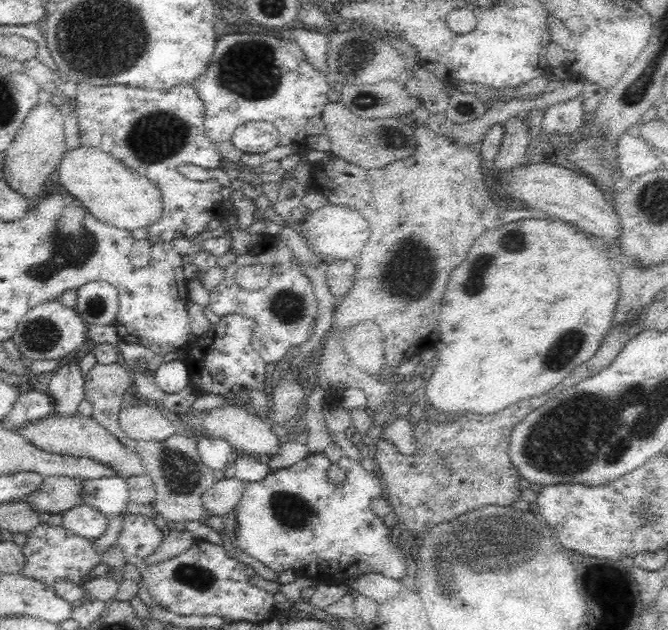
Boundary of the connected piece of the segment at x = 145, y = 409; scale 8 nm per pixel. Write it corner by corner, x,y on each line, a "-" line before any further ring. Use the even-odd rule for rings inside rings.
139,403
120,409
117,421
125,436
139,444
161,441
178,433
176,426
160,412
160,406
154,404

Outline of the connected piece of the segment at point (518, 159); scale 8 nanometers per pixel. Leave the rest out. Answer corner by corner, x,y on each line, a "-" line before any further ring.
523,116
514,117
502,124
504,138
495,158
495,166
500,173
513,170
524,163
524,154
531,139
524,119

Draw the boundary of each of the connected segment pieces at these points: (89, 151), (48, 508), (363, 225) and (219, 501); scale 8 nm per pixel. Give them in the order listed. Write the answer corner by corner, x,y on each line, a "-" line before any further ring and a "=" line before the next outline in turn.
81,145
77,149
64,153
59,160
54,177
72,197
76,198
100,222
133,231
146,225
150,226
160,216
162,196
159,189
152,184
152,181
148,180
148,177
128,168
124,163
116,160
115,156
110,156
110,154
98,147
=
68,476
46,477
25,500
38,512
64,513
84,503
82,479
=
328,204
308,213
300,225
302,236
318,257
355,261
371,235
370,223
354,208
=
218,475
216,482
202,494
202,503
210,515
222,516
234,510
242,500
246,482
239,478

